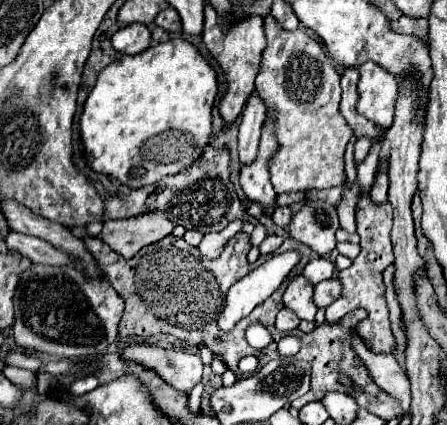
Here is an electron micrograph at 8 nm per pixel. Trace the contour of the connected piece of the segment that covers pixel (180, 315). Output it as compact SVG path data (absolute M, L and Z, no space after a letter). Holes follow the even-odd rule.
M239 232L237 236L233 236L231 242L226 244L223 254L217 260L201 258L197 248L189 246L183 238L175 238L175 236L167 236L167 238L151 244L151 246L141 248L129 260L121 258L117 252L113 252L109 246L105 246L105 242L101 242L99 238L87 236L85 246L99 260L99 266L105 272L105 278L119 292L119 296L125 300L125 314L123 314L121 324L119 324L121 336L171 334L177 340L181 340L189 346L195 346L195 348L199 348L201 340L203 340L203 344L213 354L223 358L227 368L233 370L237 374L237 378L243 378L243 372L239 372L239 368L237 368L237 364L243 356L255 354L261 362L269 362L269 360L279 356L277 345L285 334L275 328L274 322L277 313L284 307L281 302L283 293L290 279L292 280L297 274L302 273L309 260L318 257L305 244L299 244L297 252L301 254L301 260L279 290L267 302L261 302L261 306L255 306L255 310L247 318L239 320L237 326L229 334L221 334L221 328L217 326L217 318L219 318L221 306L225 306L225 294L235 282L252 271L252 267L247 262L247 254L252 247L249 234ZM253 322L265 324L272 336L271 344L265 350L259 350L259 352L255 348L251 348L247 342L243 342L243 330ZM223 336L225 336L225 346L217 344L217 338L223 338Z

